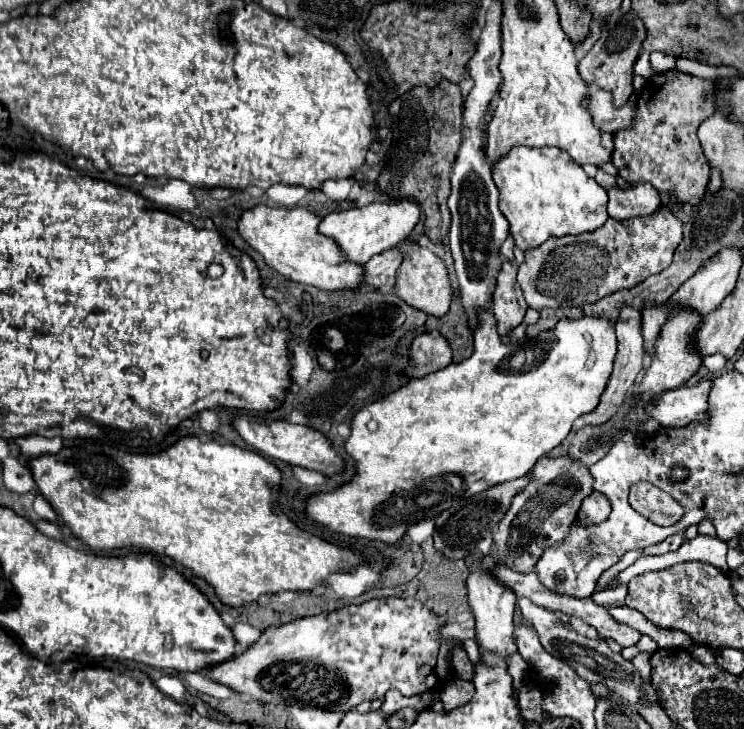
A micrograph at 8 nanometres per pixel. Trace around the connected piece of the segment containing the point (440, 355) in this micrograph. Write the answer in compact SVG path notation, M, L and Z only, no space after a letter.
M425 332L413 340L411 362L407 372L415 378L423 378L435 370L451 364L451 348L439 332Z

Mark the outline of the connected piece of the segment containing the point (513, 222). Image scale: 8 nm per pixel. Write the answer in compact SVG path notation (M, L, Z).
M513 146L493 164L493 180L499 188L501 212L511 226L509 232L523 252L553 236L593 232L607 220L607 192L565 150Z

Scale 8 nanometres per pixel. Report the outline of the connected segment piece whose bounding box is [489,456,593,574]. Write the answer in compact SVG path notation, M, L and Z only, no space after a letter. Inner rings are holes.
M543 456L537 460L531 472L531 482L513 498L509 512L505 512L497 534L493 536L489 556L493 556L497 564L517 572L533 572L533 566L537 564L543 550L569 534L569 526L575 520L583 498L593 492L591 486L593 478L589 468L581 462L575 462L567 456Z

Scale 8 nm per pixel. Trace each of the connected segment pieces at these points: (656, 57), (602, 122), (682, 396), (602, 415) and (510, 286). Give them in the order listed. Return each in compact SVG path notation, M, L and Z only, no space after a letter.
M653 52L651 54L651 66L653 66L653 70L655 72L665 72L665 66L667 68L673 68L675 66L675 58L665 58L665 54L661 54L661 52Z
M595 90L589 100L589 110L593 114L593 120L597 128L605 132L619 132L619 130L629 130L633 126L633 116L635 116L635 106L637 106L637 96L639 92L633 92L627 104L621 108L611 106L611 96L605 90Z
M701 380L693 386L669 390L659 396L647 410L647 416L663 424L665 428L685 426L689 422L709 424L707 396L711 392L711 380Z
M621 308L619 310L619 318L615 322L615 334L617 334L617 340L619 340L619 350L617 350L617 358L615 358L615 368L613 368L613 374L609 378L609 384L601 396L601 402L599 406L585 414L583 420L585 424L591 424L591 426L599 426L599 424L605 424L607 420L611 420L617 410L623 406L623 400L625 400L625 394L633 388L635 384L635 378L637 374L641 372L643 364L645 364L645 342L643 342L643 336L641 336L641 310L635 310L635 308Z
M505 260L497 278L497 288L493 294L493 308L491 308L493 316L497 318L497 332L501 338L509 336L511 330L523 322L523 316L527 310L523 292L515 276L517 276L517 264Z

